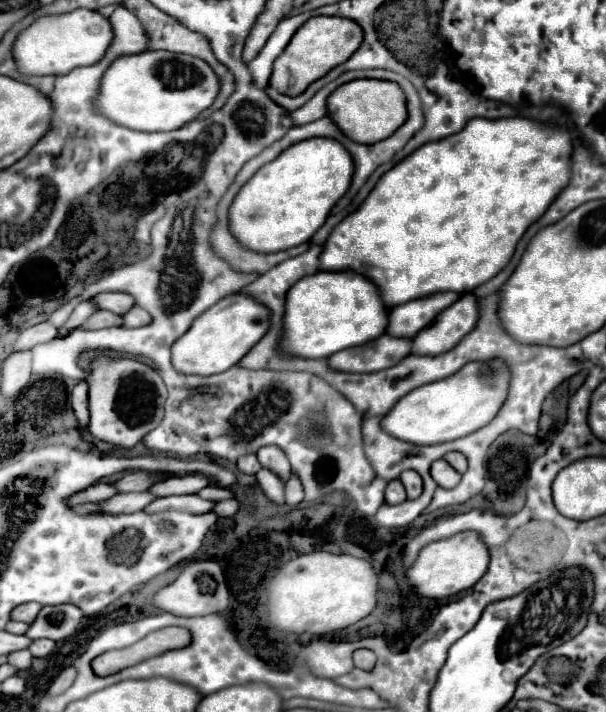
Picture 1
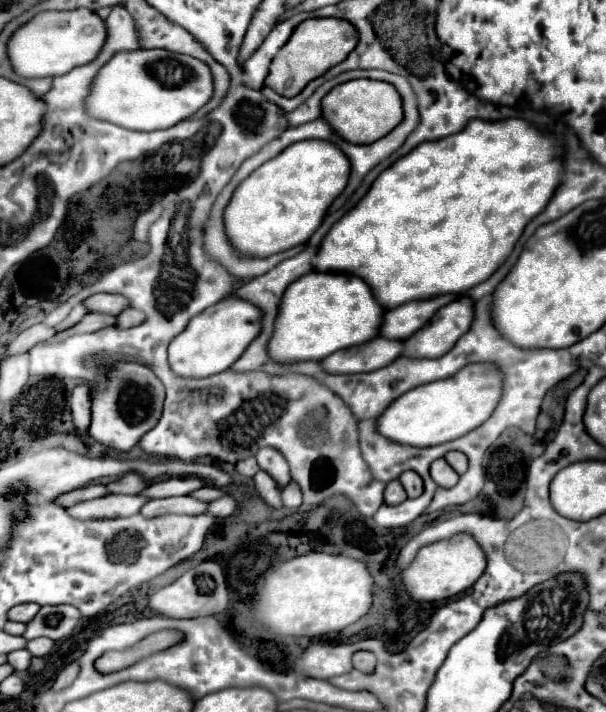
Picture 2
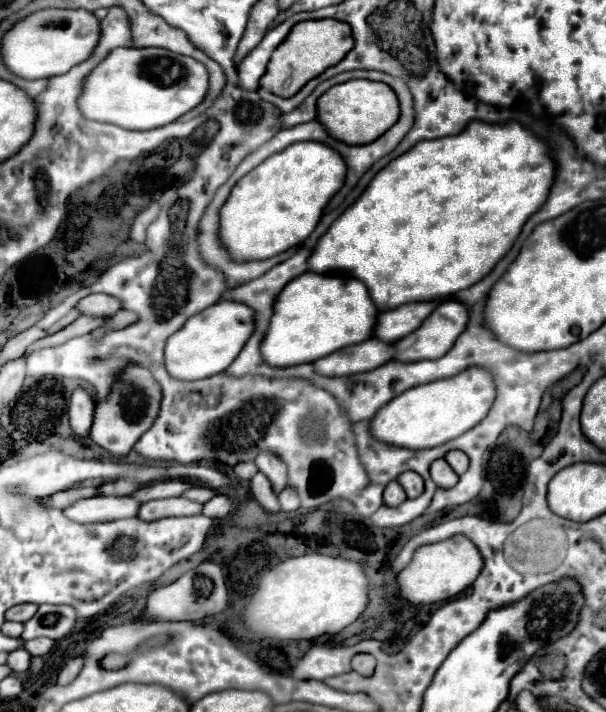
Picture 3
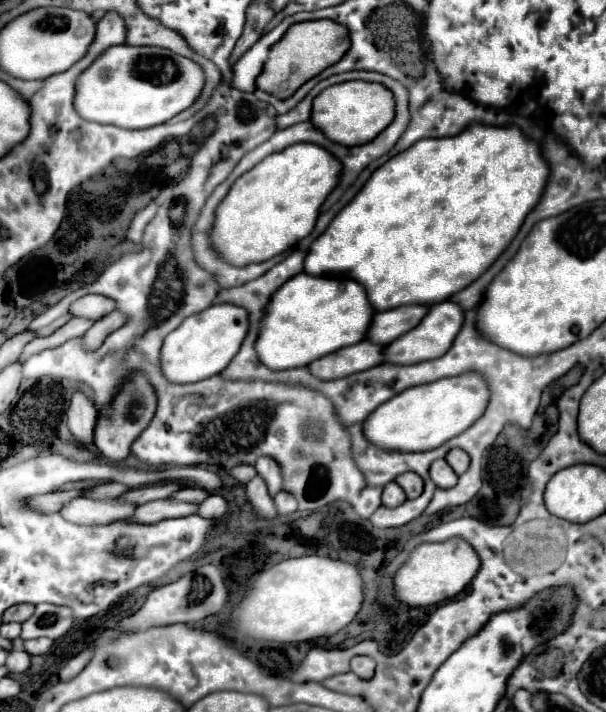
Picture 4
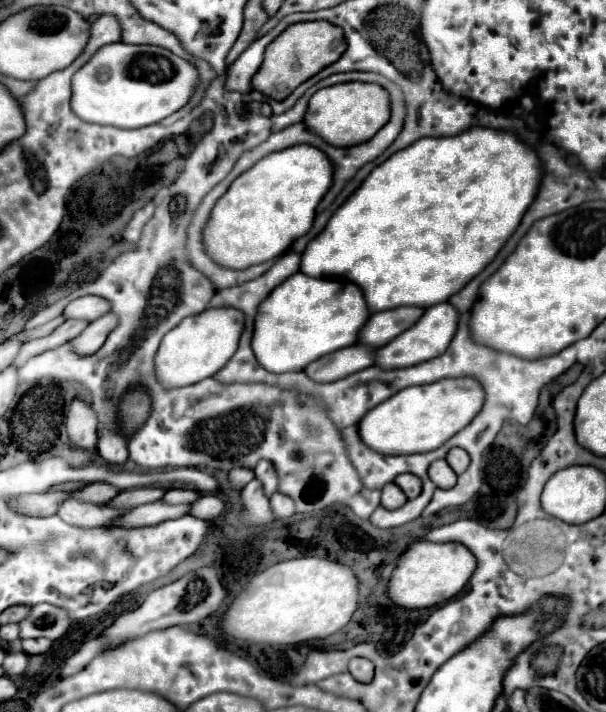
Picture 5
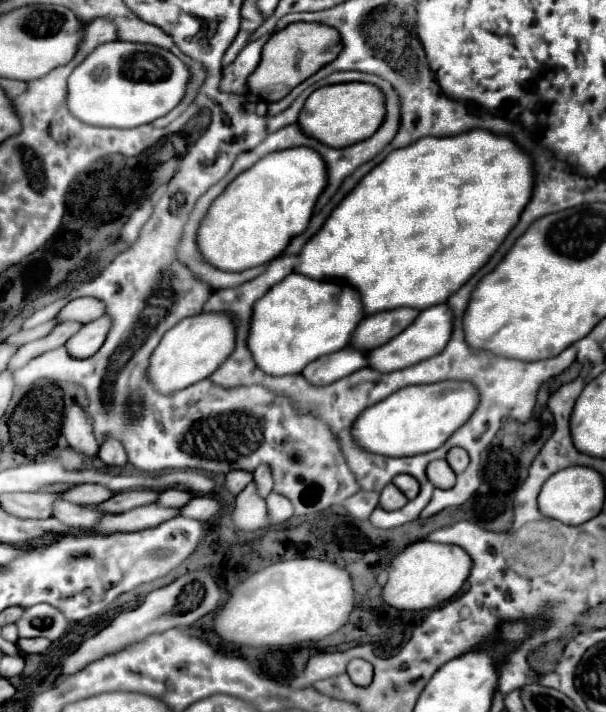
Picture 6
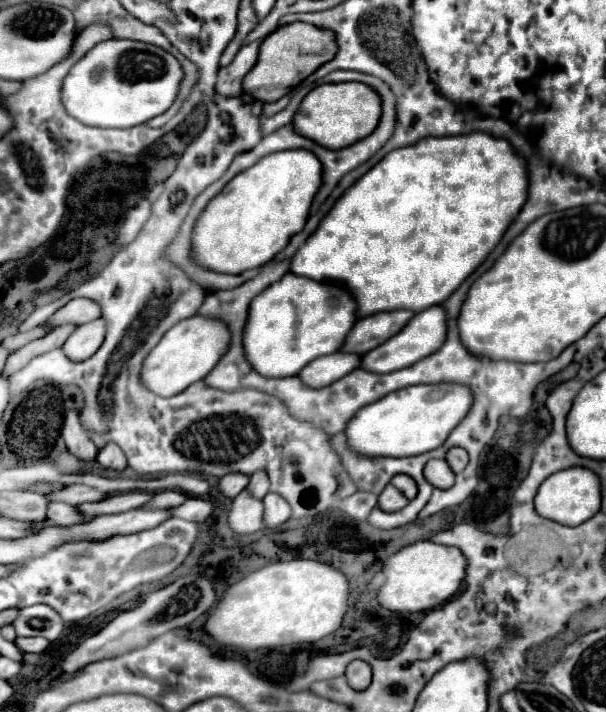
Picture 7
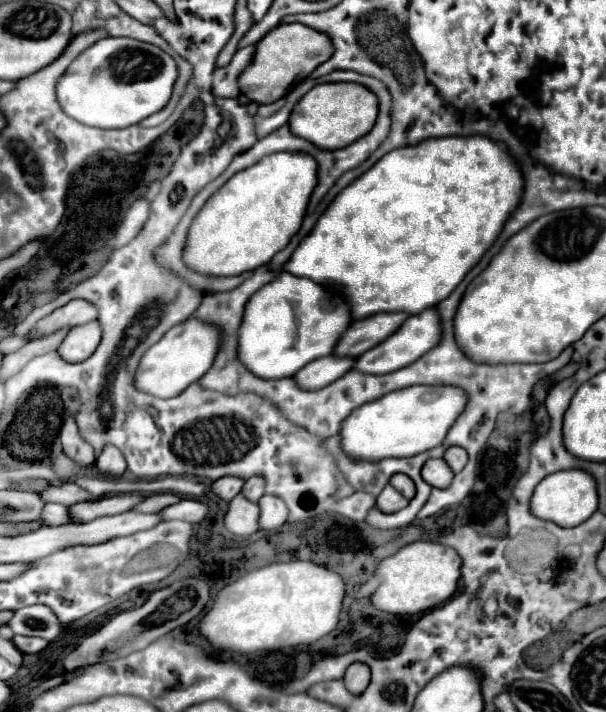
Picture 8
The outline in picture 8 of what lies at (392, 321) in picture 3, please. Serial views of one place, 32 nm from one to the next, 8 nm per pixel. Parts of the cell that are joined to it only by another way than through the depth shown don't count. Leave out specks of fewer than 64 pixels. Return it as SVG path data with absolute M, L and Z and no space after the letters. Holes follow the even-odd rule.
M384 312L384 314L376 314L370 318L352 322L352 326L340 338L334 354L360 356L360 354L368 352L370 348L378 346L384 338L394 334L396 328L400 328L408 316L410 314L406 314L406 312L392 312L392 314Z

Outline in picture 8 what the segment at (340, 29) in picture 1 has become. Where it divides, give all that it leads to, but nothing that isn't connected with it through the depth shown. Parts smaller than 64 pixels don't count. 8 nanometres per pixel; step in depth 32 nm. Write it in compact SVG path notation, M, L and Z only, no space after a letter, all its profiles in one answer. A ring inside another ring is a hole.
M298 22L276 26L258 42L256 48L258 50L254 54L254 64L250 64L244 70L244 76L240 76L240 88L242 94L258 104L270 104L280 100L288 94L288 90L292 90L298 82L310 76L320 64L328 60L328 56L334 54L334 46L328 34Z

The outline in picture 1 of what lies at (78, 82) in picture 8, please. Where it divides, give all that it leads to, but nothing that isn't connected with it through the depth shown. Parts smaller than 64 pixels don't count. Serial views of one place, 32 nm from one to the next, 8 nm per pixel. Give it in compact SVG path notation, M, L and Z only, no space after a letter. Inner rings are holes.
M148 50L140 56L122 56L120 60L114 60L114 64L108 68L108 74L104 74L100 96L96 98L96 108L116 124L122 124L126 128L158 126L158 128L136 128L136 130L172 132L190 124L206 108L210 108L218 92L220 92L220 80L202 58Z

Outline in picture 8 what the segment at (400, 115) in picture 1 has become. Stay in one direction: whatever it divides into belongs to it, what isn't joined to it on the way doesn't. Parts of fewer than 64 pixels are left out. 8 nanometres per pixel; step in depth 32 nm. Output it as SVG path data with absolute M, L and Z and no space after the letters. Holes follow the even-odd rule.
M354 82L318 84L294 108L290 116L290 130L324 150L344 148L366 136L376 124L378 98L366 86Z

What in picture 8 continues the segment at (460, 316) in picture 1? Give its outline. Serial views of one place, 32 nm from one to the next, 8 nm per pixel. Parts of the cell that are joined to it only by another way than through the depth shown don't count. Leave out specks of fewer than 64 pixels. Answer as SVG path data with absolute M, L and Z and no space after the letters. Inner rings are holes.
M428 308L420 314L414 314L410 316L398 332L394 332L392 336L388 336L382 344L378 344L376 348L364 352L362 356L356 358L356 364L354 364L354 370L360 370L360 372L372 372L372 374L388 374L388 372L394 372L394 370L400 370L412 362L416 362L420 356L424 356L426 352L430 352L432 348L438 346L442 338L442 318L440 318L440 312L438 308Z

